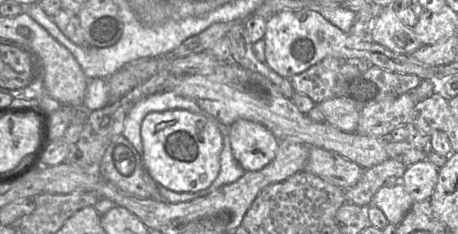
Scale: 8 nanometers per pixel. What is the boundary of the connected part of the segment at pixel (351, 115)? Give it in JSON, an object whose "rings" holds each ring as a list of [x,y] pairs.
{"rings":[[[332,97],[316,105],[323,112],[325,122],[344,132],[353,133],[356,131],[360,110],[350,100]]]}

